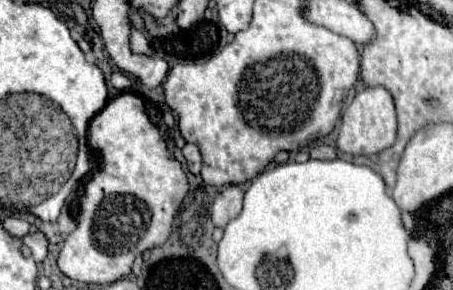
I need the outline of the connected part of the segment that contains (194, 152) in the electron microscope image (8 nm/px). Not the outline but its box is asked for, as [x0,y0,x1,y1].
[183,143,201,175]

